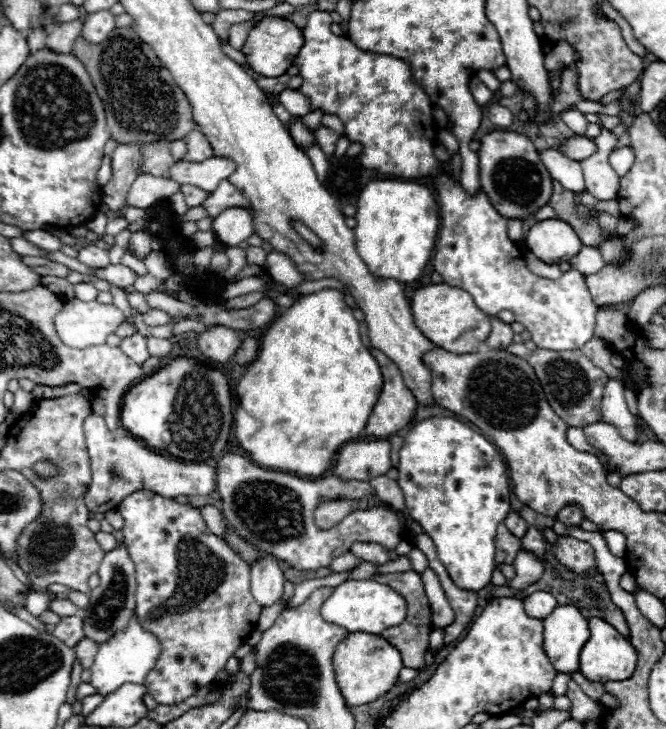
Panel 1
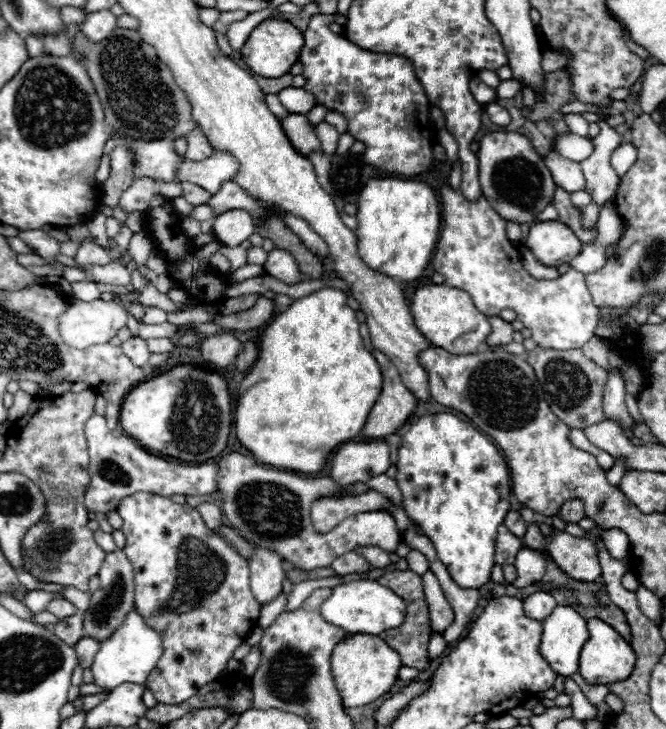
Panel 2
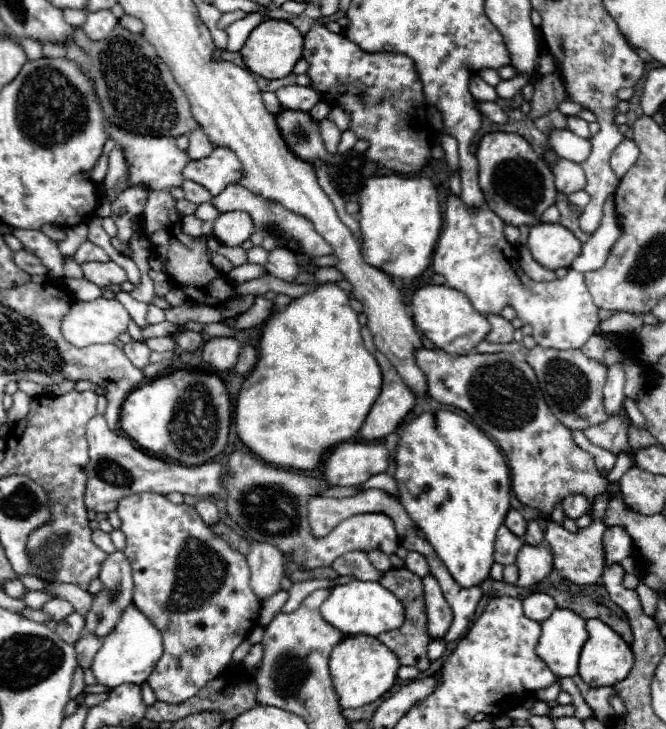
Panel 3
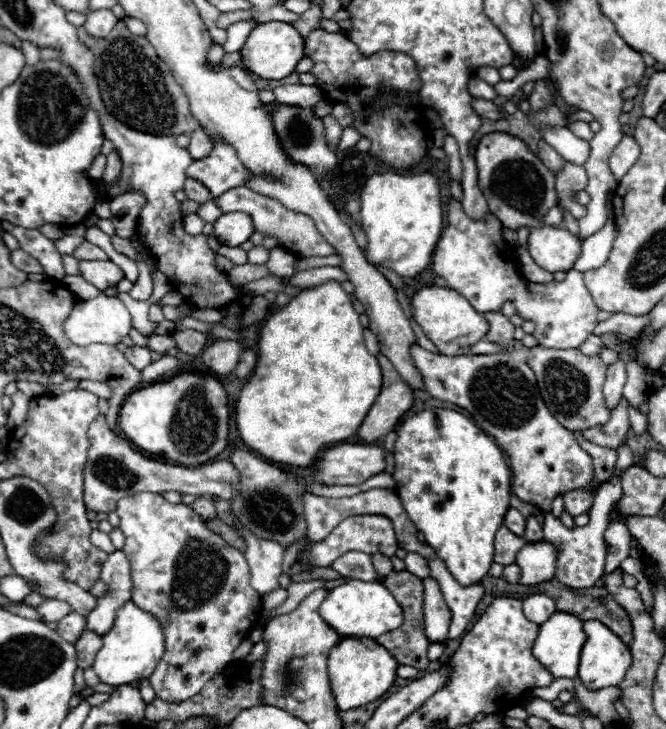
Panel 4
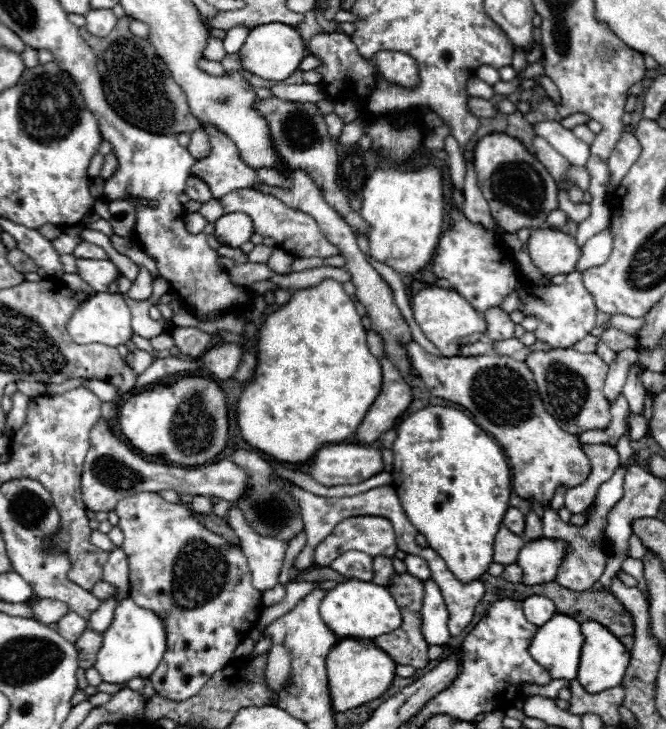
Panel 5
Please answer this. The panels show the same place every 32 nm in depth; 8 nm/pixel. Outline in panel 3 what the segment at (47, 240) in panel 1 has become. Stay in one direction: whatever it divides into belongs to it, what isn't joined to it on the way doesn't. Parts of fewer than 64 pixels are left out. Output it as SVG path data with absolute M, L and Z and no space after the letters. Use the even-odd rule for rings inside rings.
M12 228L12 230L14 230L14 236L22 242L24 250L42 260L42 264L48 268L50 276L64 278L62 254L58 252L58 246L54 240L50 240L40 230L22 230L22 228Z

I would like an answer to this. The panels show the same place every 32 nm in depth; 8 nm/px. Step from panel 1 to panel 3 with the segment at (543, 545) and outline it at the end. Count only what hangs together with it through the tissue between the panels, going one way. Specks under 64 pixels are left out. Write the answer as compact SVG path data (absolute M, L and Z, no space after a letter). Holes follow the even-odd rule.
M528 520L528 526L526 526L526 534L522 536L522 540L530 546L538 546L544 542L544 532L540 528L540 524L536 520Z

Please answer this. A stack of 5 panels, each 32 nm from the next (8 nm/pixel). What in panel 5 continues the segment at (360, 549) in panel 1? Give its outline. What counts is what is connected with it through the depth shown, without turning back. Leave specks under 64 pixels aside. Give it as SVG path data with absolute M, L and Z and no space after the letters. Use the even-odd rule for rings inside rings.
M376 556L374 558L374 578L372 578L372 582L378 582L378 586L386 586L388 588L390 574L394 574L392 560L388 560L384 556Z

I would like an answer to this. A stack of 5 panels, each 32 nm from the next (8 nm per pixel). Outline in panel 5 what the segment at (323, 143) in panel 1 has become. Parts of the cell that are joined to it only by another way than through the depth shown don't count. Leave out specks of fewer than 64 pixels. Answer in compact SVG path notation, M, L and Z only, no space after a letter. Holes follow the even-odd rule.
M334 112L332 114L326 114L326 124L328 124L330 136L332 138L338 138L340 132L342 132L342 120L340 120L340 116L336 116Z

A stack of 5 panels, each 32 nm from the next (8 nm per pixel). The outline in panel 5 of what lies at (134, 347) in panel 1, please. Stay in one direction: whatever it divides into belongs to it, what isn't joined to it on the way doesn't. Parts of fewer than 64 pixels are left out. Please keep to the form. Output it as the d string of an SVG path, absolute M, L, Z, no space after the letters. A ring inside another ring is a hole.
M136 350L136 352L132 352L132 354L128 354L128 364L132 366L132 370L140 376L154 360L152 360L152 356L148 354L148 352L144 352L144 350Z

